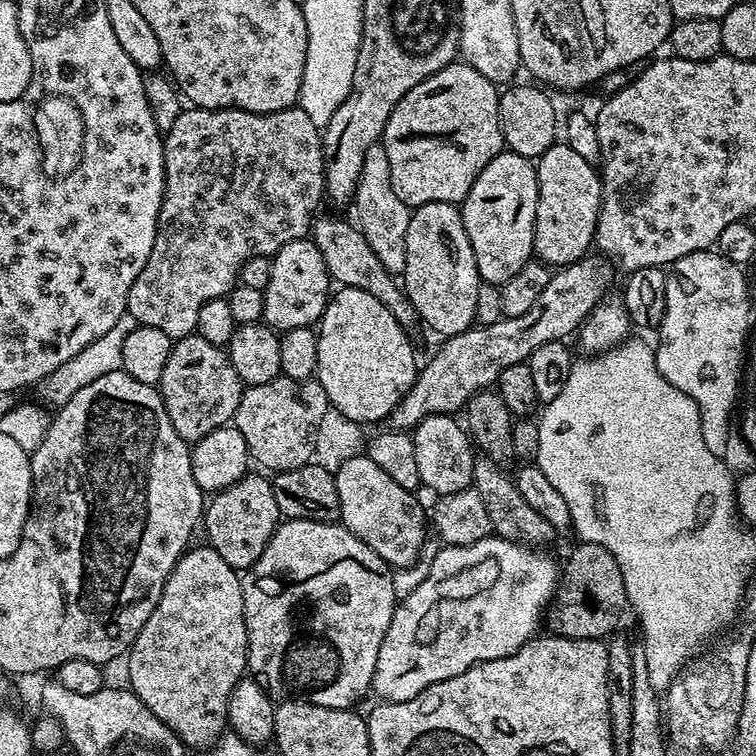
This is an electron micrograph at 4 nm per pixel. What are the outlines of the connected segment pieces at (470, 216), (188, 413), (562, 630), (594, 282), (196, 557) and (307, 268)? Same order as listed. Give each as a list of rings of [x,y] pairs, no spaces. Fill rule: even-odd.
[[[502,151],[478,174],[468,197],[462,202],[466,234],[474,250],[481,281],[504,284],[533,259],[532,239],[538,202],[536,165],[527,156]]]
[[[195,334],[183,336],[181,340],[173,343],[170,358],[166,358],[166,370],[162,370],[162,378],[158,385],[158,391],[166,406],[166,414],[170,414],[170,426],[174,426],[178,438],[182,438],[189,446],[206,438],[206,434],[225,427],[235,417],[244,390],[245,385],[240,383],[234,366],[228,361],[227,351]]]
[[[580,546],[569,558],[568,568],[576,572],[572,576],[572,592],[561,591],[558,596],[560,604],[553,603],[547,609],[547,631],[571,640],[604,640],[611,637],[617,631],[624,608],[626,612],[629,607],[626,584],[622,582],[622,570],[618,570],[614,554],[604,548]]]
[[[585,258],[576,264],[567,264],[565,268],[553,271],[550,282],[546,282],[546,290],[538,294],[537,301],[534,302],[534,306],[530,306],[530,310],[526,310],[526,314],[506,316],[493,324],[476,324],[462,334],[447,337],[436,357],[425,368],[423,365],[417,371],[416,381],[413,382],[411,390],[404,395],[402,403],[391,414],[391,427],[396,430],[411,430],[418,422],[422,422],[422,418],[430,418],[434,414],[459,413],[459,408],[461,411],[473,394],[491,389],[499,381],[502,370],[527,362],[530,354],[534,354],[534,350],[538,350],[538,346],[545,342],[567,341],[568,335],[572,331],[573,335],[588,319],[596,305],[607,297],[604,295],[612,284],[612,272],[607,268],[609,265],[603,259],[592,259]]]
[[[211,546],[203,547],[189,547],[180,557],[180,561],[173,568],[172,573],[168,575],[168,581],[164,584],[164,588],[156,600],[155,610],[150,614],[150,618],[146,618],[142,630],[137,634],[135,642],[126,653],[126,661],[128,660],[128,681],[126,681],[126,684],[156,718],[166,726],[170,726],[172,733],[189,749],[201,748],[201,750],[207,750],[221,736],[225,735],[226,729],[229,727],[228,703],[230,702],[230,694],[234,690],[234,686],[240,680],[245,679],[248,667],[248,635],[246,634],[244,603],[242,602],[242,580],[237,569],[231,568],[222,558],[222,554],[218,554]]]
[[[311,238],[302,240],[291,240],[286,242],[276,251],[272,257],[270,266],[270,286],[266,286],[264,291],[264,318],[263,323],[277,333],[283,334],[294,330],[295,328],[312,328],[324,313],[324,308],[328,305],[330,299],[330,277],[326,270],[326,262],[322,262],[322,250]]]

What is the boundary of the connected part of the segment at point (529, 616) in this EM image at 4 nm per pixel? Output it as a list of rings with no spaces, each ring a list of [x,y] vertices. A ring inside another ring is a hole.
[[[495,534],[473,545],[441,547],[418,590],[397,603],[378,650],[371,691],[376,691],[384,702],[406,702],[431,684],[454,678],[484,660],[514,654],[537,635],[536,627],[541,627],[542,615],[557,592],[556,564],[544,550],[515,544]]]

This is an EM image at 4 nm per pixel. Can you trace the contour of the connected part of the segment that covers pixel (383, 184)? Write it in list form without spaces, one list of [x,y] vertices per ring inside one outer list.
[[[383,143],[366,150],[366,162],[362,162],[362,174],[354,197],[355,223],[366,238],[370,250],[378,254],[378,262],[387,272],[403,273],[406,266],[406,226],[410,226],[412,213],[406,202],[394,194],[394,182],[390,182],[390,158],[386,158]]]

